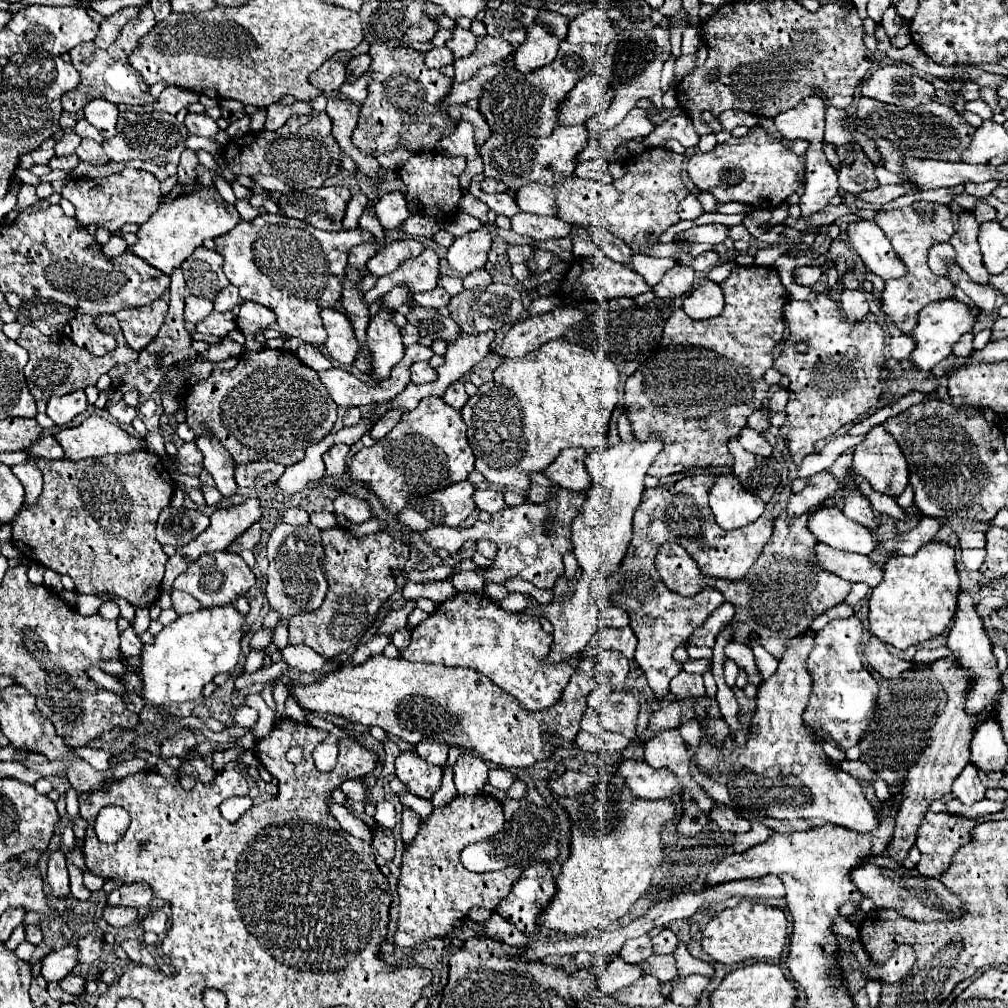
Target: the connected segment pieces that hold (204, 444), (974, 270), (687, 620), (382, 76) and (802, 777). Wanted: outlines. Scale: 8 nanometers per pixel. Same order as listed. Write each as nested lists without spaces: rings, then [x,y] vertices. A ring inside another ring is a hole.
[[[207,431],[205,435],[199,435],[195,439],[195,445],[203,453],[203,467],[215,479],[215,485],[221,491],[221,495],[223,497],[233,495],[237,491],[237,483],[233,479],[235,463],[233,457],[225,451],[225,447],[221,447],[221,441],[215,435],[209,435]]]
[[[963,211],[959,215],[959,225],[949,243],[953,245],[957,253],[959,267],[975,281],[975,283],[989,283],[989,273],[985,271],[985,265],[981,261],[981,251],[977,243],[977,219],[973,211]]]
[[[687,475],[677,483],[645,489],[633,517],[633,539],[629,543],[625,559],[621,561],[621,567],[607,579],[607,595],[611,603],[625,609],[631,617],[629,625],[633,627],[637,637],[635,661],[645,671],[647,683],[657,699],[669,693],[669,681],[683,671],[681,663],[673,659],[673,651],[677,647],[687,647],[693,631],[697,631],[707,621],[707,617],[725,601],[721,591],[713,587],[703,587],[703,591],[693,597],[679,595],[665,587],[655,567],[657,549],[663,543],[677,543],[693,557],[705,577],[735,581],[747,575],[749,567],[757,561],[773,533],[775,519],[769,509],[761,515],[761,519],[747,527],[733,531],[721,529],[707,503],[711,485],[711,475]]]
[[[425,17],[421,23],[413,25],[401,41],[397,43],[373,43],[369,49],[371,55],[371,83],[369,95],[363,101],[359,111],[359,123],[353,131],[353,143],[363,155],[385,155],[395,149],[409,149],[413,155],[431,151],[443,137],[455,133],[457,123],[449,119],[445,107],[441,107],[441,99],[449,95],[449,87],[453,87],[453,79],[445,77],[439,69],[429,69],[423,63],[425,53],[409,47],[413,41],[427,43],[437,25],[433,19]]]
[[[813,635],[789,641],[777,671],[765,679],[757,693],[757,711],[753,717],[753,727],[749,739],[739,753],[739,759],[729,773],[729,795],[733,807],[743,813],[769,815],[771,819],[821,819],[857,833],[871,833],[877,827],[877,809],[863,795],[863,787],[843,769],[827,765],[827,757],[819,745],[813,743],[811,731],[803,727],[803,711],[809,703],[811,675],[805,669],[805,659],[813,647]]]

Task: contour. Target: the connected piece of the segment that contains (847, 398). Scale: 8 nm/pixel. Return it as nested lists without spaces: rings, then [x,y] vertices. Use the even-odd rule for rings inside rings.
[[[819,295],[815,303],[793,301],[793,303],[785,305],[785,321],[789,323],[791,335],[789,335],[789,341],[785,343],[783,353],[775,359],[773,367],[779,369],[781,373],[789,375],[789,379],[791,379],[791,383],[789,383],[789,403],[787,403],[787,409],[785,409],[787,421],[781,427],[781,435],[787,441],[789,453],[793,455],[797,467],[801,465],[801,459],[811,453],[813,445],[819,439],[831,437],[843,425],[849,425],[849,423],[861,419],[863,415],[867,415],[879,403],[885,385],[893,379],[893,371],[887,367],[887,359],[885,359],[885,331],[881,329],[881,325],[873,323],[869,319],[849,323],[843,317],[839,317],[837,307],[839,305],[835,305],[835,301],[831,301],[825,295]],[[799,343],[807,345],[805,353],[797,351]],[[849,345],[855,345],[859,349],[859,359],[853,361],[853,363],[845,357],[845,351],[847,351]]]

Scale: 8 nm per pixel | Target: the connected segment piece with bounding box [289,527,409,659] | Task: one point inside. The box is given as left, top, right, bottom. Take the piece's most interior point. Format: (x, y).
(359, 570)

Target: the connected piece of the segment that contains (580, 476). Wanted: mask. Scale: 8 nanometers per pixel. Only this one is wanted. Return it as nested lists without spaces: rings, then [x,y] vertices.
[[[563,449],[561,455],[545,469],[541,471],[547,479],[553,479],[559,487],[573,489],[573,491],[587,491],[591,485],[589,473],[583,465],[587,451],[585,449]]]

